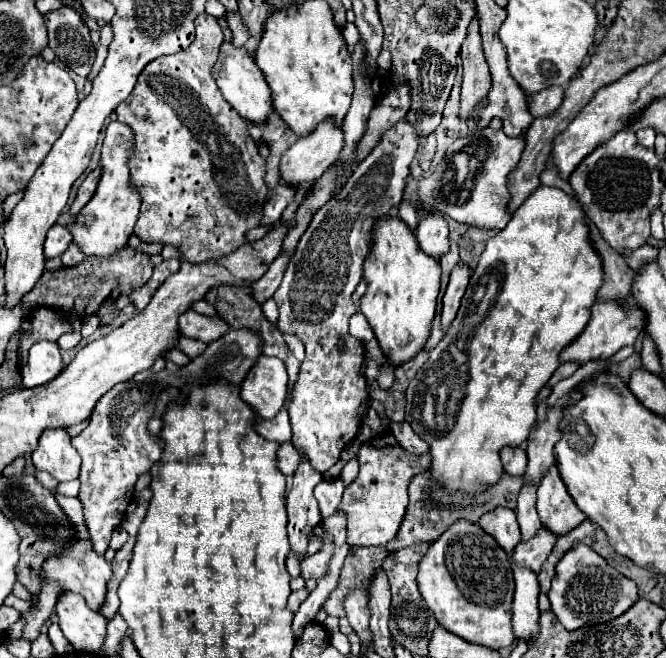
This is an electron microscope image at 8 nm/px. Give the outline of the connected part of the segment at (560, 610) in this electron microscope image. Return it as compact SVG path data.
M587 544L573 546L559 560L555 578L547 596L551 600L551 608L555 616L567 630L577 630L581 626L609 622L615 616L621 616L623 612L627 612L639 598L637 584L633 580L627 580L623 574L619 574L613 566L605 562L605 558L601 558Z

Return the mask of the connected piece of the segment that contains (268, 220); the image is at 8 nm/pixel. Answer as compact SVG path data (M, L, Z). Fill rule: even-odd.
M281 184L271 192L269 200L265 202L265 210L263 210L263 226L279 222L279 218L281 218L283 210L287 208L287 204L295 200L297 190L299 188L287 188L287 184Z

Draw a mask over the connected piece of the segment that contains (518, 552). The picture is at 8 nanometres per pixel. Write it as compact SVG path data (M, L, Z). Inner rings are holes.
M541 528L535 538L515 546L515 552L511 554L511 562L513 564L527 564L527 568L531 568L535 574L539 574L541 564L545 562L551 548L555 546L555 540L557 540L557 536L553 536L551 532Z

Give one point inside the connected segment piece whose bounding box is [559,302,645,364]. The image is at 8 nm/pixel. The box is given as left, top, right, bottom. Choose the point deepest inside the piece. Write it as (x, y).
(611, 327)

